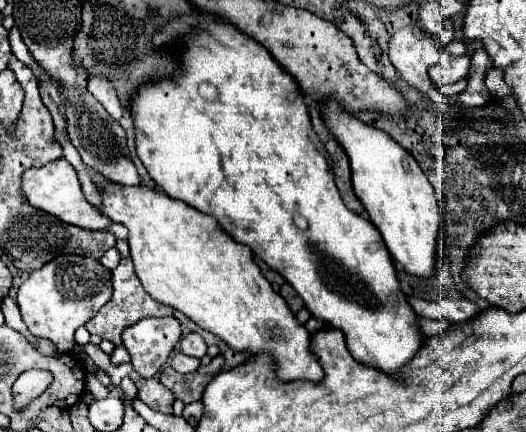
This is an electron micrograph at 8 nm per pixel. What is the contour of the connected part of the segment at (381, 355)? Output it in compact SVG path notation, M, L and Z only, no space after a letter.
M214 18L214 24L210 24L210 28L206 28L206 32L198 32L198 36L194 36L194 40L190 40L190 48L184 48L182 76L178 76L178 80L172 80L172 82L166 80L166 84L154 84L154 88L150 88L150 84L146 84L146 88L142 88L138 98L134 98L130 114L136 124L138 158L146 166L152 180L170 198L182 200L188 206L194 206L196 210L214 216L226 234L230 234L236 242L250 246L256 256L260 256L272 270L276 270L280 276L286 278L286 282L292 284L292 288L304 300L304 306L310 310L310 314L314 318L344 332L348 352L354 356L354 360L358 360L364 366L378 368L388 376L398 376L402 372L400 368L404 368L416 356L416 352L420 350L420 346L424 342L424 334L418 326L418 316L412 310L406 294L400 288L400 280L398 280L394 262L388 254L388 248L386 248L378 228L368 218L352 212L344 204L344 200L334 184L330 164L326 160L328 154L312 128L308 108L306 108L302 90L298 88L298 82L270 56L270 52L266 52L266 48L262 48L262 44L258 44L256 40L250 40L248 36L242 36L242 32L238 32L238 28L234 28L232 24L226 24L226 20Z

